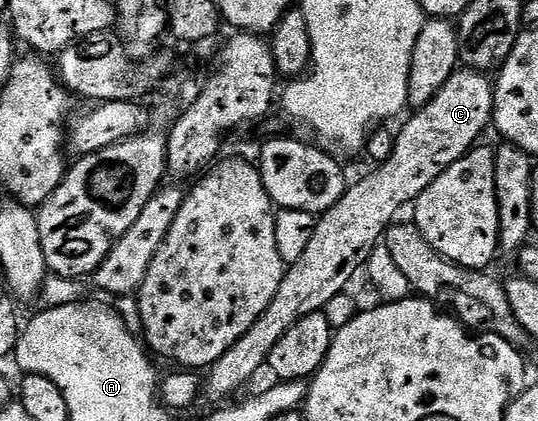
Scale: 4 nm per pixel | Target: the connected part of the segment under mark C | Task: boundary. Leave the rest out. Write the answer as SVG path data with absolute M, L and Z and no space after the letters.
M457 70L451 78L434 94L430 103L415 109L412 117L400 128L396 145L381 168L364 176L356 185L345 191L344 197L329 212L323 213L316 221L314 235L311 236L306 251L298 262L287 265L278 294L274 302L218 358L206 376L202 392L212 400L224 400L232 396L256 371L267 365L270 350L297 324L303 316L323 312L324 307L363 269L371 256L372 249L379 245L390 225L397 218L396 211L411 205L428 189L435 180L454 162L477 147L480 135L492 124L492 94L494 84L485 73L471 70Z

